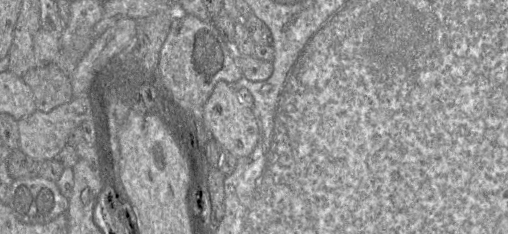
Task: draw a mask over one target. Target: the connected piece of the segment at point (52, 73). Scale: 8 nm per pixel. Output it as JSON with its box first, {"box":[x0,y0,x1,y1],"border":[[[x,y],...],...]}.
{"box":[21,63,74,112],"border":[[[55,63],[40,64],[21,78],[31,88],[36,108],[41,112],[50,112],[74,98],[70,77]]]}

